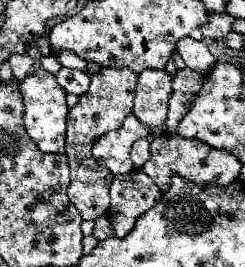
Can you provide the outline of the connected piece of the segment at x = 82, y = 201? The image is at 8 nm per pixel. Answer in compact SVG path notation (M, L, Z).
M102 66L96 74L92 74L90 86L84 94L78 96L78 102L74 108L70 108L66 116L66 156L70 164L70 186L68 186L68 198L78 208L84 220L94 220L98 216L104 216L110 206L110 184L112 184L112 172L104 166L100 166L92 158L92 138L113 130L118 130L124 122L124 118L132 112L132 100L136 90L138 76L132 70L126 68L110 68Z

